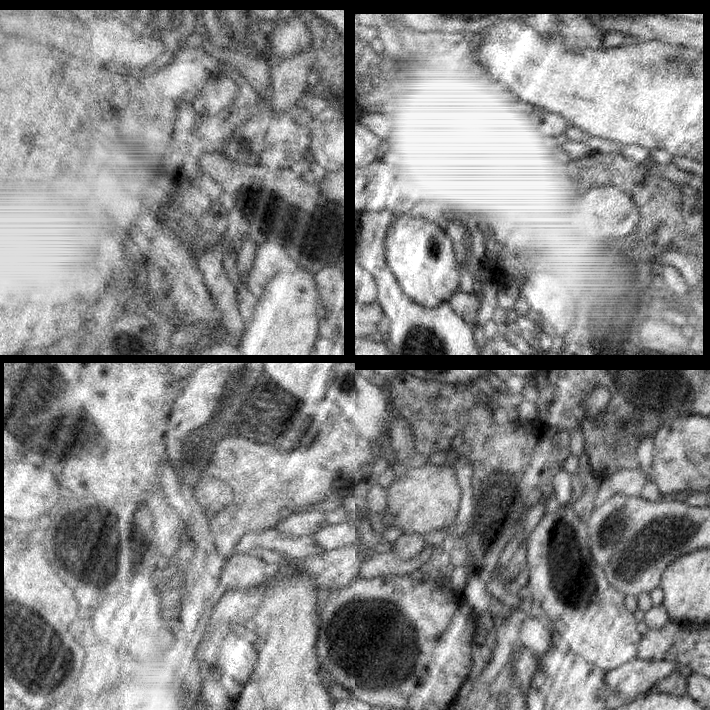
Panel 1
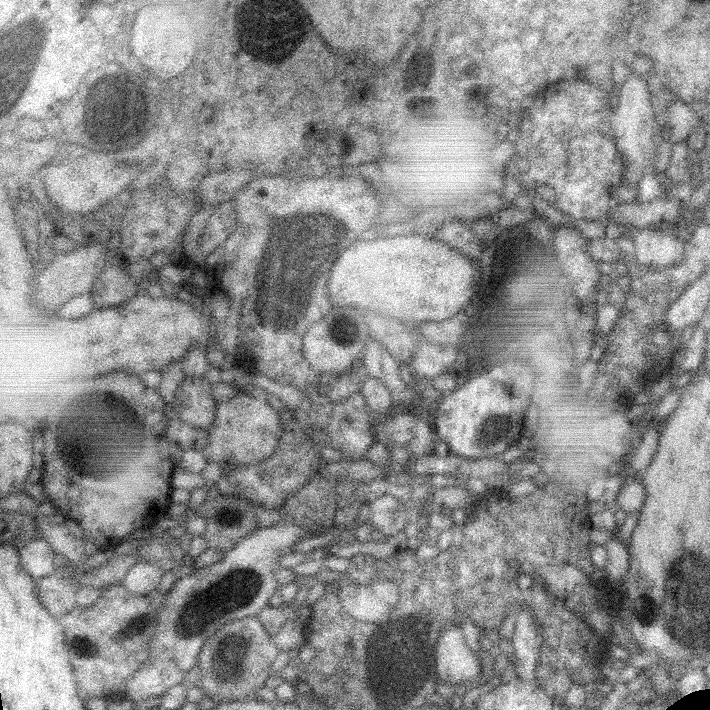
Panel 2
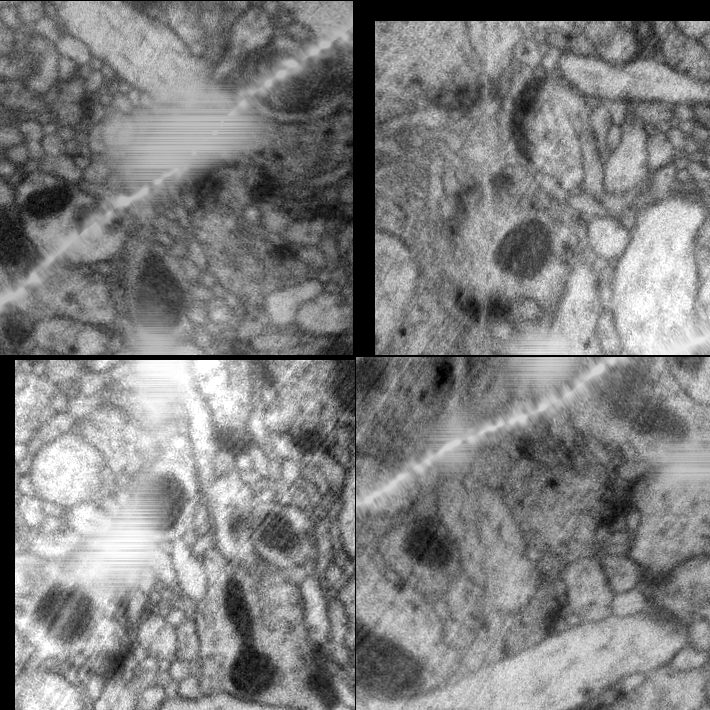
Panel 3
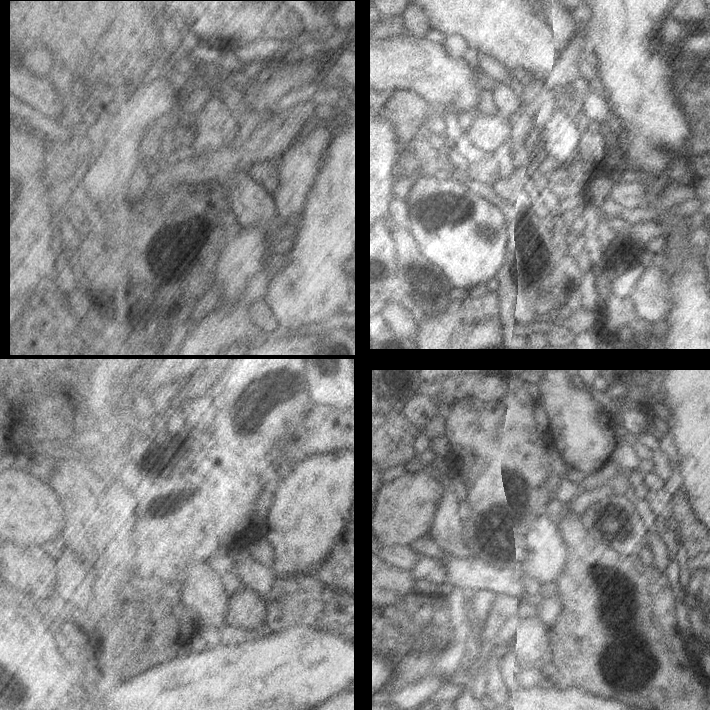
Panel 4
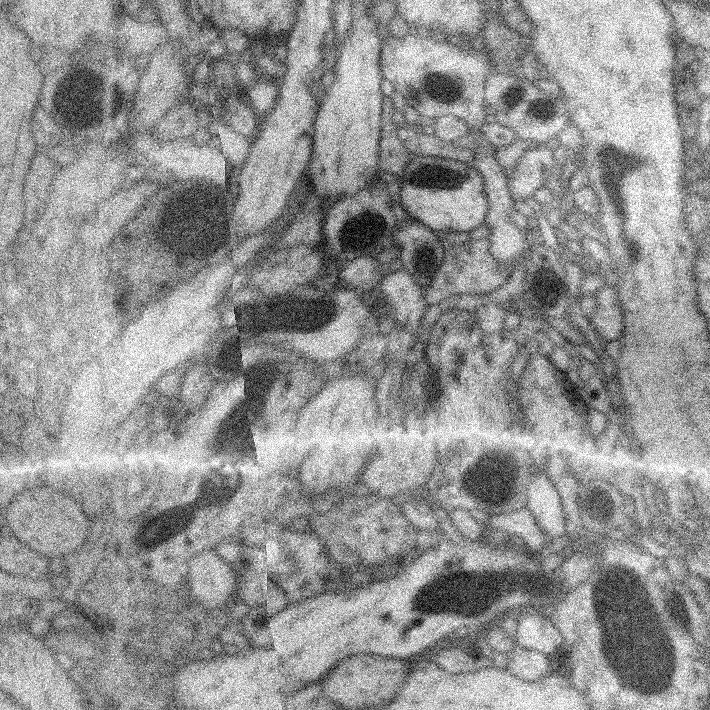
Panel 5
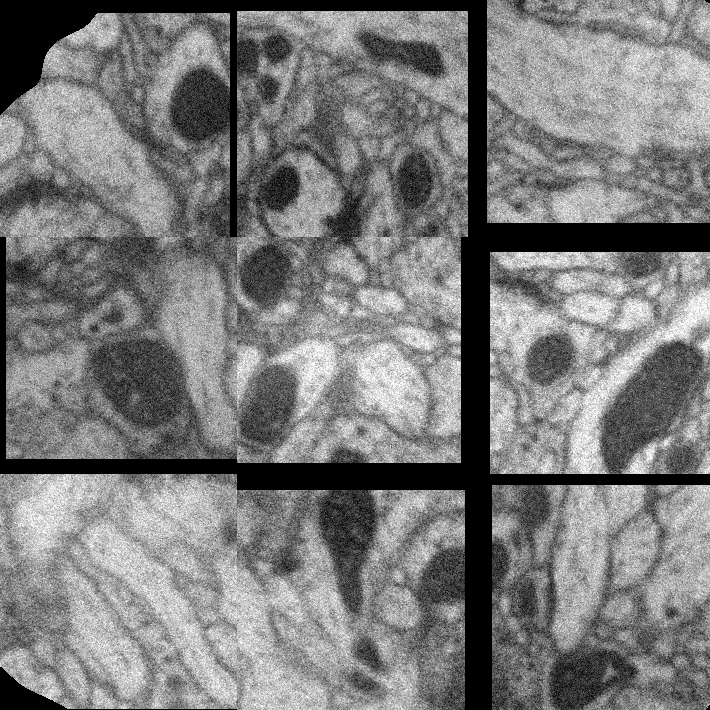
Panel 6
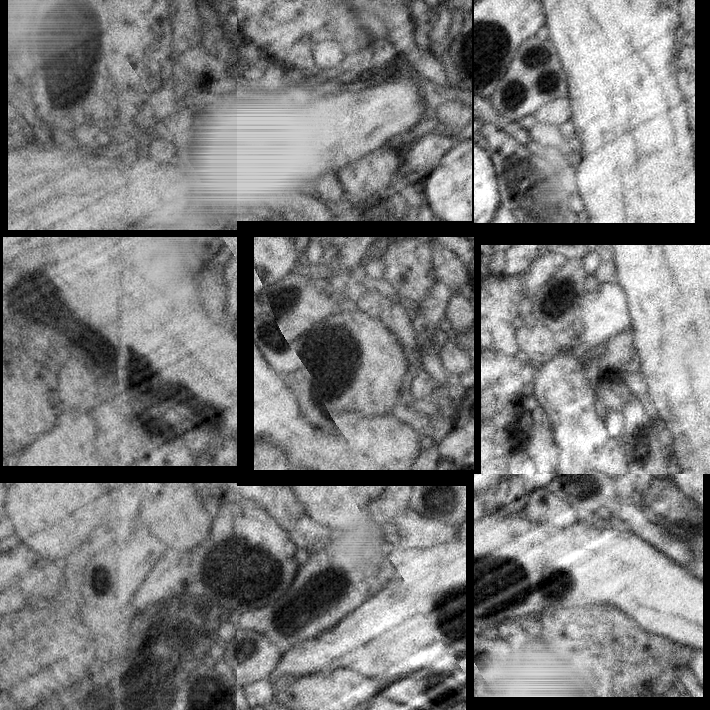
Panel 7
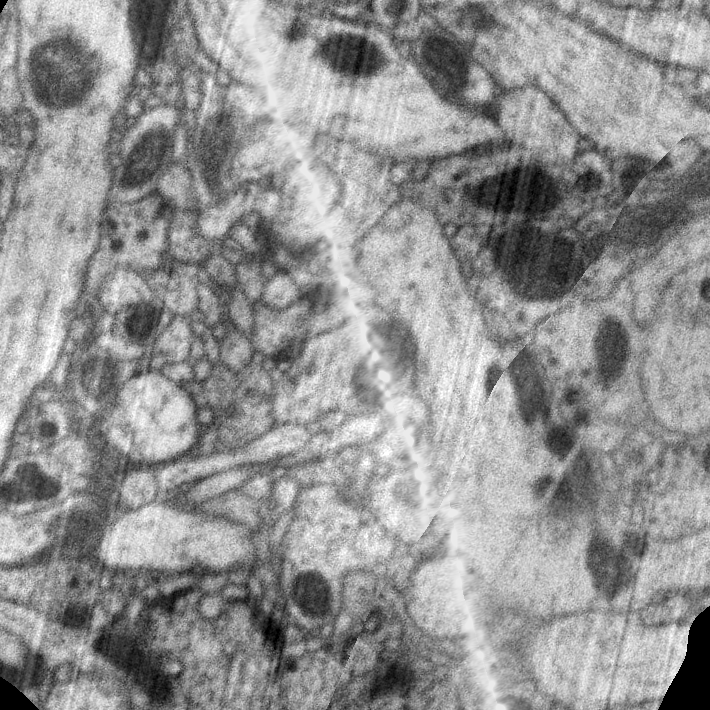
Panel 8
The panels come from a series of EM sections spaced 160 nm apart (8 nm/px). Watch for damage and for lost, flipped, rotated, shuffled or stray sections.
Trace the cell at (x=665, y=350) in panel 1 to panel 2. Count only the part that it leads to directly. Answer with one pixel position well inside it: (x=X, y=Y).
(x=456, y=665)

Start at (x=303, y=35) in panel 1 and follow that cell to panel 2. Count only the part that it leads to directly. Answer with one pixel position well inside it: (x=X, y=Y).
(x=656, y=250)

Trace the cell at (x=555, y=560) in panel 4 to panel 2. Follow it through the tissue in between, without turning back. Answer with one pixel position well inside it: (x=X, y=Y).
(x=143, y=578)

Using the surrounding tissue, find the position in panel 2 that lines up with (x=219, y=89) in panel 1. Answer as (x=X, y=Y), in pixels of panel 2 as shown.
(x=615, y=185)

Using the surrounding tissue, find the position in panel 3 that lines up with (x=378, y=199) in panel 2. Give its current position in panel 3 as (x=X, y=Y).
(x=572, y=323)

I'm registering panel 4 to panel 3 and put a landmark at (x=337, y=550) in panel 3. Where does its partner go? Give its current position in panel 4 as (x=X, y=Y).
(x=686, y=541)

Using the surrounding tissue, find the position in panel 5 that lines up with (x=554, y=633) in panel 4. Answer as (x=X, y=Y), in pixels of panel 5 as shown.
(x=557, y=621)

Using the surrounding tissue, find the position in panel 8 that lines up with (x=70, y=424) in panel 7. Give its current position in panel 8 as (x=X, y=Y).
(x=645, y=435)

